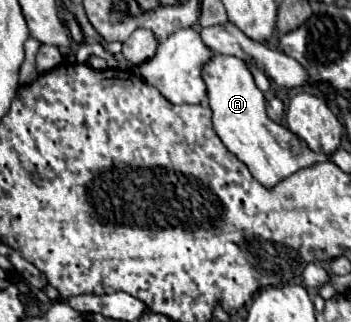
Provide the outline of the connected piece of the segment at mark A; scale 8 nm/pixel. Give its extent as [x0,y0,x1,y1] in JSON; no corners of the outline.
[201,54,327,188]

